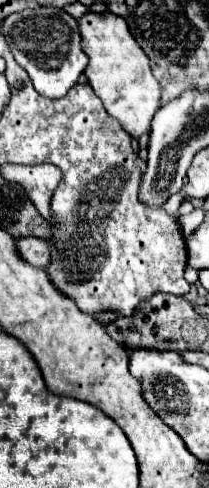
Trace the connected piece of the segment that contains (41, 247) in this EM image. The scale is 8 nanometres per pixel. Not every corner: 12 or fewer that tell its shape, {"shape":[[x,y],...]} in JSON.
{"shape":[[18,238],[18,255],[36,267],[50,263],[50,242]]}

